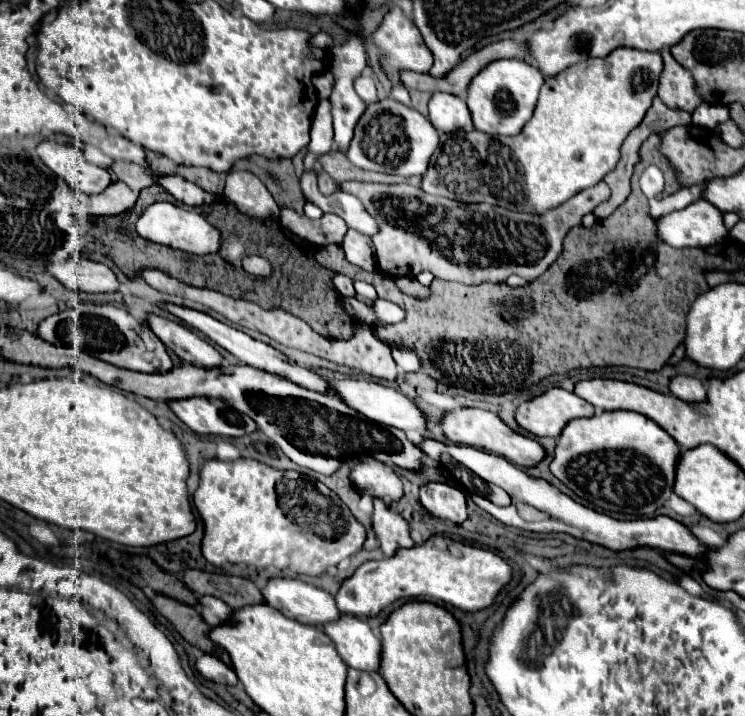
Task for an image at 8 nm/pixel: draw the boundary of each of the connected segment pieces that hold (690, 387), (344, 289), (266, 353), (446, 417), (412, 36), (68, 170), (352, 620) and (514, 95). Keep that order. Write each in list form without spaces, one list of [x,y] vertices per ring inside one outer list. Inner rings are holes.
[[[675,376],[671,380],[671,394],[681,398],[683,402],[705,402],[707,390],[705,386],[689,376]]]
[[[337,274],[333,278],[333,284],[339,290],[339,294],[343,294],[343,296],[355,296],[355,288],[353,288],[353,280],[351,278],[347,278],[343,274]]]
[[[161,304],[169,314],[173,314],[175,318],[179,318],[181,322],[185,322],[187,326],[203,332],[211,342],[219,344],[221,348],[225,348],[227,352],[231,352],[235,358],[239,358],[243,364],[247,366],[253,366],[253,368],[259,368],[259,370],[265,370],[265,372],[273,372],[273,374],[283,374],[287,380],[293,380],[295,384],[301,384],[303,388],[309,388],[309,390],[315,390],[315,392],[327,392],[327,388],[323,388],[323,378],[319,374],[315,374],[313,370],[309,368],[301,368],[297,366],[295,362],[287,360],[287,356],[283,356],[279,350],[275,350],[273,346],[269,344],[263,344],[263,342],[257,342],[253,340],[251,336],[247,336],[245,332],[233,328],[233,326],[227,326],[223,322],[219,322],[217,318],[205,314],[205,312],[199,312],[199,310],[191,310],[191,308],[185,308],[185,306],[177,306],[177,304]]]
[[[457,408],[457,410],[447,410],[439,422],[443,434],[453,442],[453,444],[465,444],[465,446],[473,446],[497,456],[507,458],[509,462],[513,462],[515,466],[521,468],[529,468],[535,466],[537,462],[541,462],[545,458],[545,450],[541,448],[541,444],[537,444],[533,438],[527,438],[523,434],[513,432],[507,424],[503,424],[503,420],[487,410],[479,410],[479,408]]]
[[[397,6],[389,8],[389,12],[385,14],[383,22],[379,24],[379,28],[373,32],[373,42],[385,50],[385,58],[383,58],[383,68],[385,68],[385,74],[393,80],[393,90],[391,90],[391,98],[405,104],[405,106],[411,106],[409,104],[409,92],[405,90],[405,86],[397,86],[397,80],[399,80],[399,70],[413,70],[413,72],[427,72],[433,64],[433,54],[431,50],[427,48],[427,44],[423,42],[421,38],[421,32],[415,28],[415,24],[411,22],[411,18],[405,16],[405,12]]]
[[[41,142],[37,146],[37,154],[55,174],[65,178],[69,186],[79,192],[97,194],[103,192],[111,182],[111,176],[105,168],[87,162],[83,152],[73,146]]]
[[[343,614],[335,624],[323,626],[323,632],[333,640],[349,668],[377,672],[381,666],[381,642],[373,636],[369,626],[355,616]]]
[[[495,60],[475,76],[467,90],[466,103],[471,112],[475,129],[487,134],[515,136],[527,124],[537,104],[539,88],[543,84],[537,68],[523,64],[523,60]]]

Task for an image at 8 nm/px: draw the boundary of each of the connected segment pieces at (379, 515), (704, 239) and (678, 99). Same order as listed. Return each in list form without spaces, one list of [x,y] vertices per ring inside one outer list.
[[[375,498],[373,512],[373,530],[381,542],[381,550],[385,556],[395,556],[399,548],[413,548],[415,542],[409,536],[409,524],[403,516],[393,512],[383,500]]]
[[[701,198],[683,210],[665,214],[659,220],[659,236],[675,248],[709,248],[723,242],[729,230],[723,224],[723,212]]]
[[[665,48],[663,52],[663,62],[665,70],[659,80],[659,98],[669,106],[669,108],[681,108],[681,110],[695,110],[703,100],[697,94],[693,74],[683,68]]]

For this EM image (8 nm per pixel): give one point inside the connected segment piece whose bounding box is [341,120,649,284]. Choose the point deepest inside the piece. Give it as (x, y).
(469, 243)

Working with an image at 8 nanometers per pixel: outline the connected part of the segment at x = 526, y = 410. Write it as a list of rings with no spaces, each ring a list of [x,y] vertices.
[[[551,388],[545,394],[519,404],[515,410],[515,420],[523,430],[531,432],[533,436],[557,438],[571,418],[591,414],[593,406],[583,398],[563,388]]]

